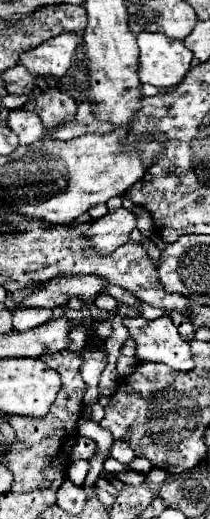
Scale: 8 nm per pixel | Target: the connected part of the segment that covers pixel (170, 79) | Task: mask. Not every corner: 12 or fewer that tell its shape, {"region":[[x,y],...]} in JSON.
{"region":[[140,32],[140,82],[182,82],[192,50],[184,40]]}

